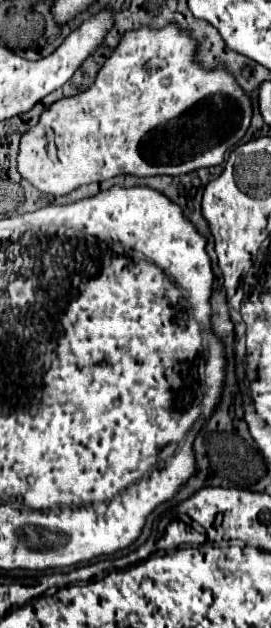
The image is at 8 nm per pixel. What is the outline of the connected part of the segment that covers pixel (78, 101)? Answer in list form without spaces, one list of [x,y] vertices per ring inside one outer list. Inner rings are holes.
[[[177,24],[161,30],[139,28],[127,30],[111,56],[103,62],[95,82],[69,98],[53,102],[39,118],[39,122],[21,136],[19,174],[29,180],[43,194],[61,196],[81,184],[103,182],[117,174],[133,176],[179,176],[205,166],[223,162],[225,152],[231,150],[251,124],[253,104],[251,96],[237,84],[233,74],[219,64],[215,70],[203,68],[197,60],[197,40]],[[45,128],[53,128],[55,144],[59,144],[59,158],[49,160]]]

